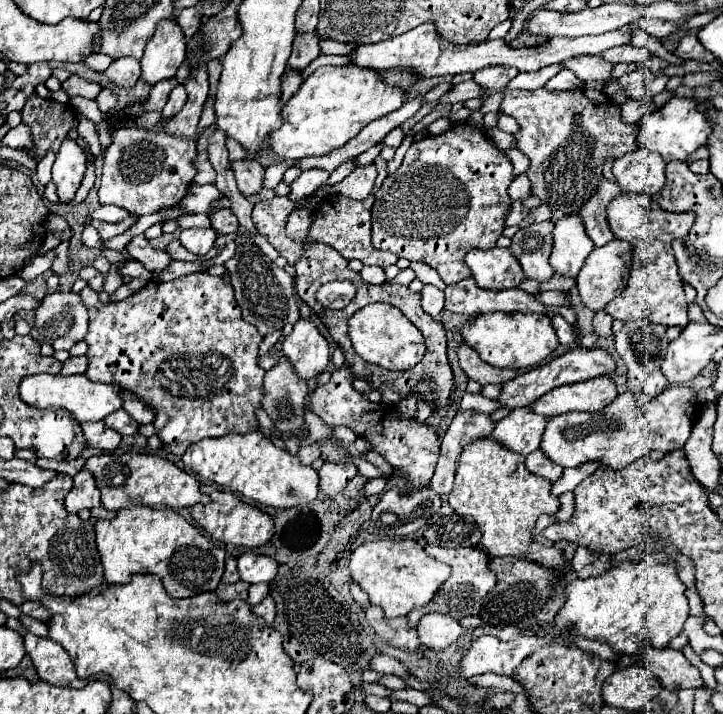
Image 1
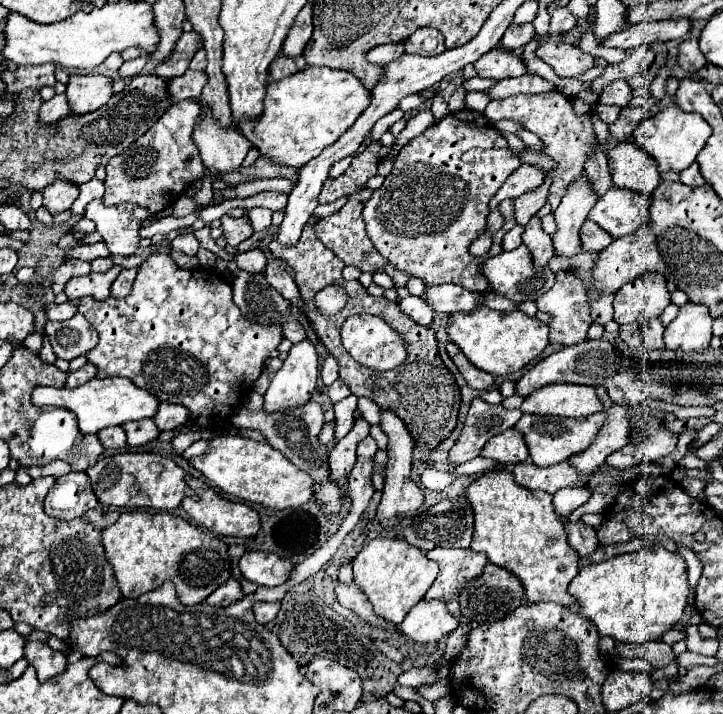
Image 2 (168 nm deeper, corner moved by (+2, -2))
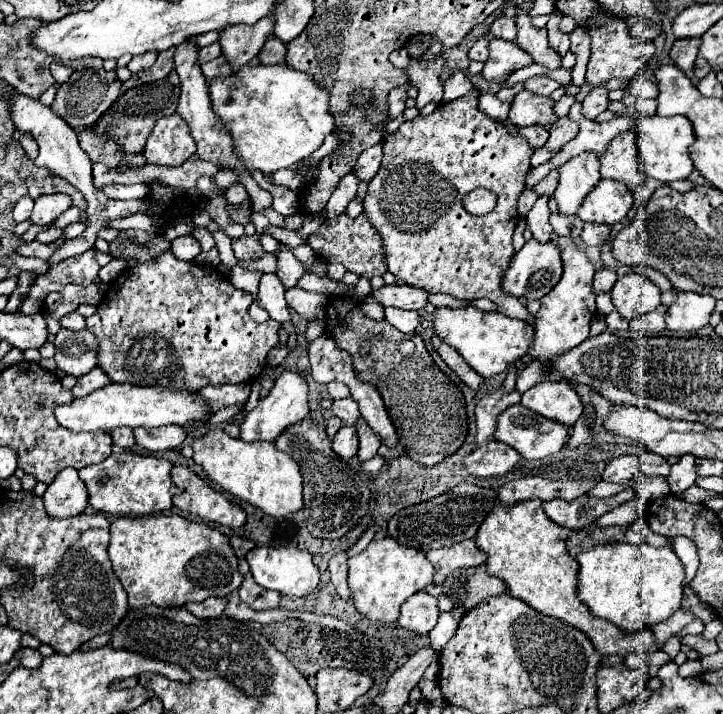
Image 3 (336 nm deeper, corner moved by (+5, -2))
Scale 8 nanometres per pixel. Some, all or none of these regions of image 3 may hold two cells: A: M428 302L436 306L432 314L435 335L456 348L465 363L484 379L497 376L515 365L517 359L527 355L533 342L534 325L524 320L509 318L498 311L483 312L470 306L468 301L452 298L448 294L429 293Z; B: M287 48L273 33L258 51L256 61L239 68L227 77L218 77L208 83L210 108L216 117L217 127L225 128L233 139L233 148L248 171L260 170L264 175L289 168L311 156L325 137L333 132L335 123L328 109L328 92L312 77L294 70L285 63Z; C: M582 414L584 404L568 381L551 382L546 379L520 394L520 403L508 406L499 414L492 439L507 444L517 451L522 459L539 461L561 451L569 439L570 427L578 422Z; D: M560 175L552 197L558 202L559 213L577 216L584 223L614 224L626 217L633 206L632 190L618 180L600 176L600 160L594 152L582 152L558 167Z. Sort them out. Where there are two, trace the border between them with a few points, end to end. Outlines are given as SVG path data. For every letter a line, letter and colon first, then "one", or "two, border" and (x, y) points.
A: two, border (468, 305), (462, 307), (439, 305), (436, 307)
B: two, border (255, 61), (266, 65), (284, 63)
C: two, border (520, 403), (539, 415), (569, 427)
D: two, border (601, 176), (597, 183), (585, 194), (576, 209), (576, 215)

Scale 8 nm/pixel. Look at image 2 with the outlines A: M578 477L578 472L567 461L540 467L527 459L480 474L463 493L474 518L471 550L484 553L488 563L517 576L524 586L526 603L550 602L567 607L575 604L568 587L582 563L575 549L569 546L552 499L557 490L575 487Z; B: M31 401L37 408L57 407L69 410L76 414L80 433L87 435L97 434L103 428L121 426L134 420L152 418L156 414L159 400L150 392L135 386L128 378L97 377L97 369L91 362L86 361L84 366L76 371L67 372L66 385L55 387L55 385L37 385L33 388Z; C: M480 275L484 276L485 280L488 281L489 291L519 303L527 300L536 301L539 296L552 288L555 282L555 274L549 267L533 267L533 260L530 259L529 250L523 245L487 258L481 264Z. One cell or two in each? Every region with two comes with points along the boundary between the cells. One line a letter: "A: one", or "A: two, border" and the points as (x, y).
A: two, border (510, 466), (518, 483), (530, 489), (544, 489), (552, 495)
B: two, border (97, 377), (79, 386), (65, 386)
C: one

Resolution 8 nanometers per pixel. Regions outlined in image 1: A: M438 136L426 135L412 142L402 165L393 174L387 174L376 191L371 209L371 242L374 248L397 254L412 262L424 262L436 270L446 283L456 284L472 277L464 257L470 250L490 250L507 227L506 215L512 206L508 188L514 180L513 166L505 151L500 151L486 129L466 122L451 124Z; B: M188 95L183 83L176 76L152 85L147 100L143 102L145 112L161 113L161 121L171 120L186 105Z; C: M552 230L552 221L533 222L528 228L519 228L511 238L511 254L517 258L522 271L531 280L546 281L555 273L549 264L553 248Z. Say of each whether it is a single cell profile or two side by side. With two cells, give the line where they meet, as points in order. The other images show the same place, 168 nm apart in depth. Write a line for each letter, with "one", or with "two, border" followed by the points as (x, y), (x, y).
A: one
B: two, border (179, 84), (170, 92), (161, 112)
C: one

